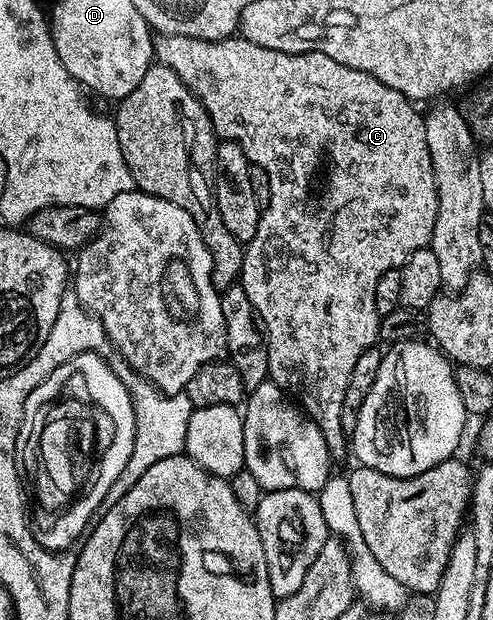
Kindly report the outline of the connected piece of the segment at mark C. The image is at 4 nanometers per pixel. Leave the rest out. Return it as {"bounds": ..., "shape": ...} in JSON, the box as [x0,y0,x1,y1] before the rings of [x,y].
{"bounds":[154,34,438,460],"shape":[[[161,34],[154,42],[154,58],[159,65],[174,71],[182,84],[186,84],[186,88],[190,88],[193,96],[204,105],[217,139],[238,143],[242,152],[246,152],[249,163],[262,168],[266,176],[270,176],[270,204],[263,207],[254,240],[245,245],[244,263],[240,269],[238,284],[244,289],[246,296],[250,296],[250,304],[256,310],[264,340],[268,343],[270,381],[283,388],[285,394],[295,399],[300,409],[314,420],[314,424],[318,424],[326,440],[326,448],[333,459],[340,460],[340,457],[344,453],[347,455],[350,450],[349,431],[342,428],[342,396],[346,396],[346,384],[350,384],[350,372],[354,372],[358,356],[377,345],[380,332],[382,316],[376,311],[374,288],[378,288],[378,280],[382,280],[386,272],[399,270],[407,258],[414,256],[414,252],[429,245],[435,220],[438,218],[438,188],[435,186],[434,164],[431,163],[426,142],[425,115],[416,111],[419,109],[409,102],[406,96],[382,84],[382,80],[361,70],[346,68],[346,64],[338,64],[338,60],[330,60],[330,56],[322,52],[274,52],[270,48],[250,44],[250,40],[239,36],[207,42],[194,36]]]}

